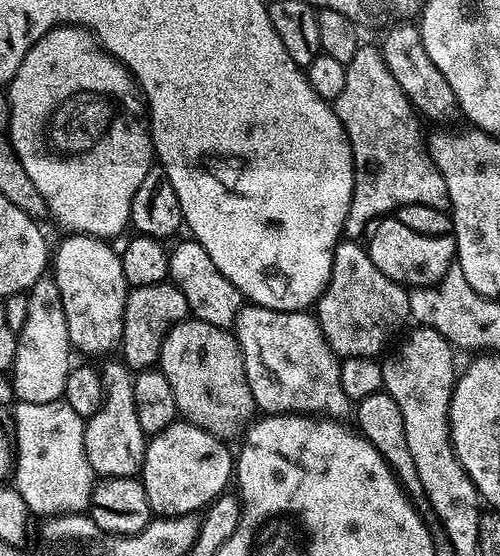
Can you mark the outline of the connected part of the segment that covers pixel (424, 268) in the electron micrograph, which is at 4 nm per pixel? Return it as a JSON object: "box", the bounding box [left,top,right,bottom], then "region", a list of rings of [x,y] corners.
{"box":[365,214,456,286],"region":[[[388,214],[378,221],[370,229],[369,235],[365,240],[365,247],[369,254],[369,258],[373,260],[378,270],[404,286],[426,286],[435,284],[443,278],[443,275],[450,270],[456,263],[455,254],[455,238],[454,235],[434,236],[431,232],[422,232],[419,228],[414,228],[411,224],[406,224],[403,220],[398,220],[398,215]]]}

